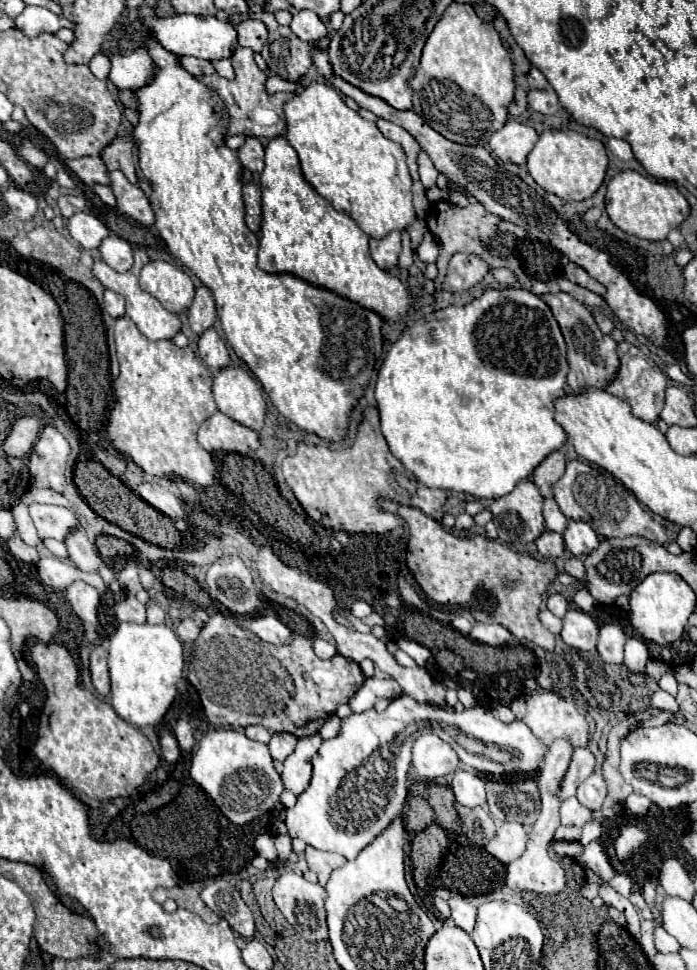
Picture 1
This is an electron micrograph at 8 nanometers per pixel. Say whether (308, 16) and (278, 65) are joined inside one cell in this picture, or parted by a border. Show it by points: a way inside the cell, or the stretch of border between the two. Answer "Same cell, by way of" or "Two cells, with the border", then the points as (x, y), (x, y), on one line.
Two cells, with the border (289, 26), (291, 28), (291, 31), (293, 31), (293, 33), (297, 35), (299, 39), (302, 39), (303, 41), (308, 41), (310, 44), (313, 45)

